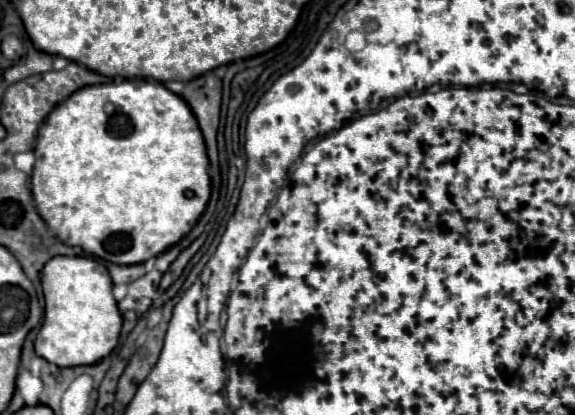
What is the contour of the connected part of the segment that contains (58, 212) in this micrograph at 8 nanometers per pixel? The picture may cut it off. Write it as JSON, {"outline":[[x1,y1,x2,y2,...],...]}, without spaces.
{"outline":[[126,79,120,83,104,83,94,87,82,87,74,95,70,95,66,101,62,101,54,111,48,115,46,123,42,123,38,131,38,141,34,147,34,173,32,173,32,195,38,213,46,221,46,225,56,233,56,237,68,245,78,245,86,253,96,255,104,261,118,263,118,265,134,265,144,263,156,255,160,255,170,245,178,243,198,221,198,217,204,212,210,199,210,175,208,175,208,155,204,147,204,137,198,127,196,117,192,115,190,107,184,99,168,91,162,83,146,81,146,79]]}

